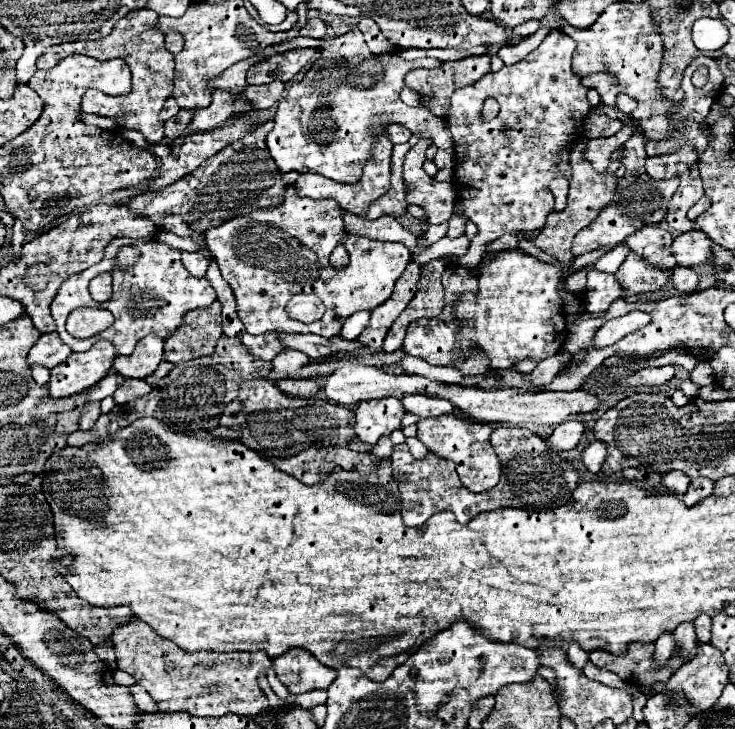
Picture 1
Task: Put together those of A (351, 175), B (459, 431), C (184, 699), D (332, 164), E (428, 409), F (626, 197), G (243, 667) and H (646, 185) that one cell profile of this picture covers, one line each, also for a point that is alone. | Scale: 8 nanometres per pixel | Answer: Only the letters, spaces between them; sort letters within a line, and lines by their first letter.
A D
B
C G
E
F H

